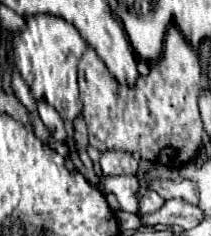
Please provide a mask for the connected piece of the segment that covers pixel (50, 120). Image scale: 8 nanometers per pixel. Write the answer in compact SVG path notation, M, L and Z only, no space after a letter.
M39 101L37 107L39 107L41 121L49 127L51 135L53 135L57 141L65 141L67 133L61 133L61 115L59 115L51 105L47 105L45 101Z

